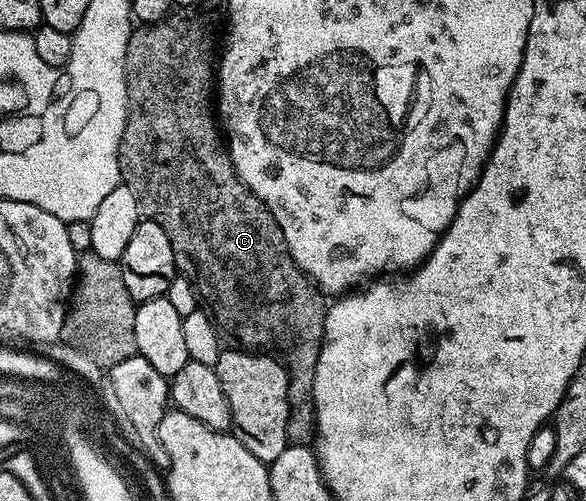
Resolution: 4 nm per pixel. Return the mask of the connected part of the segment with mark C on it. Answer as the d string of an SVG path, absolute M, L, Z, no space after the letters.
M165 18L157 24L140 24L133 27L130 42L126 46L126 66L124 67L124 81L128 91L128 121L120 139L120 179L127 184L140 203L141 213L147 219L158 222L162 230L166 230L166 238L174 246L174 262L179 275L191 280L196 287L199 303L203 305L221 337L232 339L231 343L241 350L257 354L271 354L288 370L288 401L292 403L292 414L288 417L289 444L307 445L314 436L314 420L306 411L310 404L312 387L314 386L314 370L318 366L318 354L322 350L324 337L324 313L326 311L326 296L315 284L309 280L294 262L290 250L282 238L282 230L268 207L256 194L236 176L232 159L228 157L225 141L222 139L222 129L218 123L217 113L214 111L214 52L212 56L212 36L196 20L172 20Z

